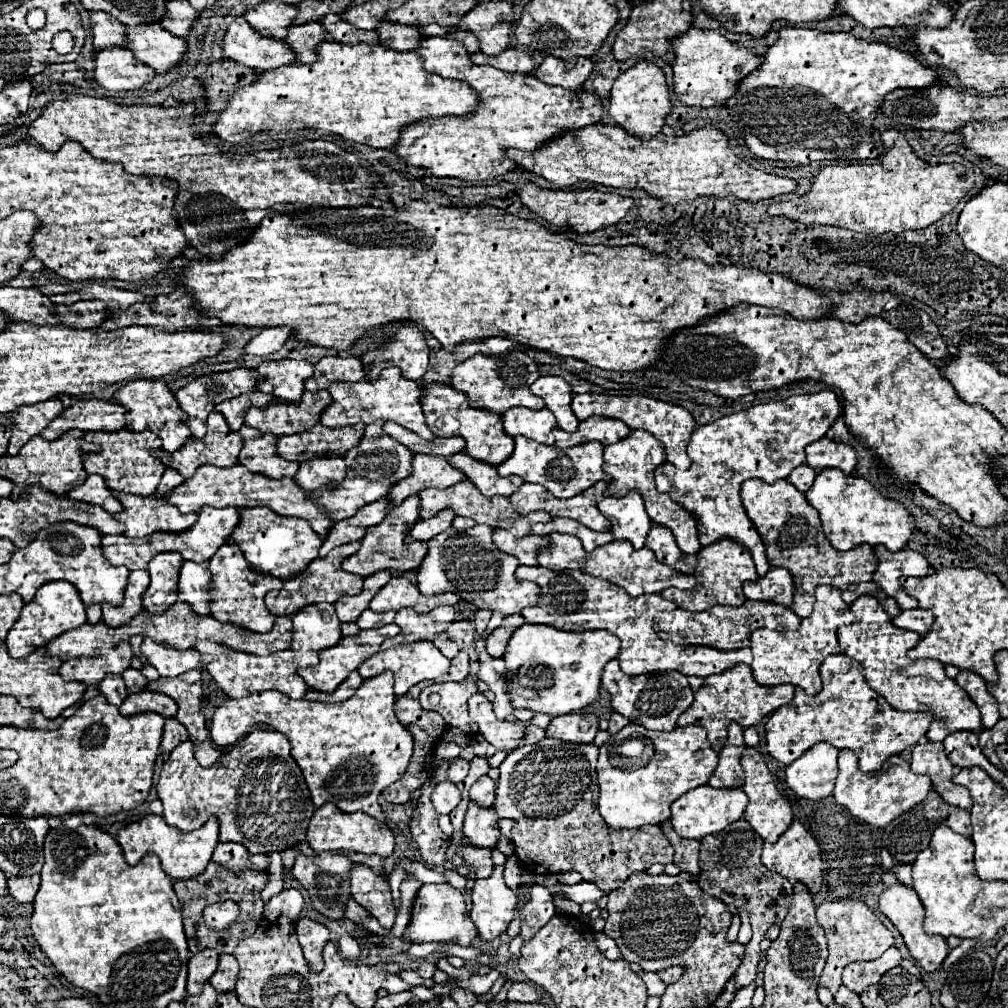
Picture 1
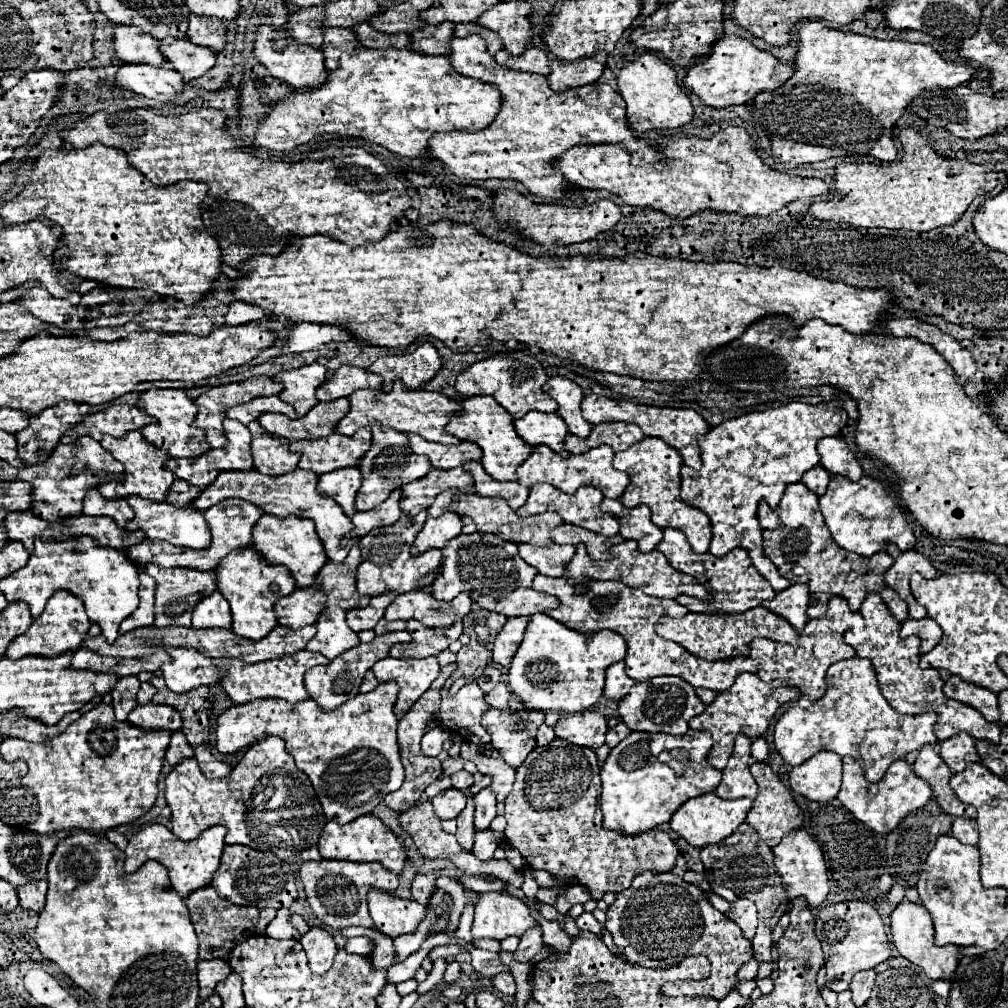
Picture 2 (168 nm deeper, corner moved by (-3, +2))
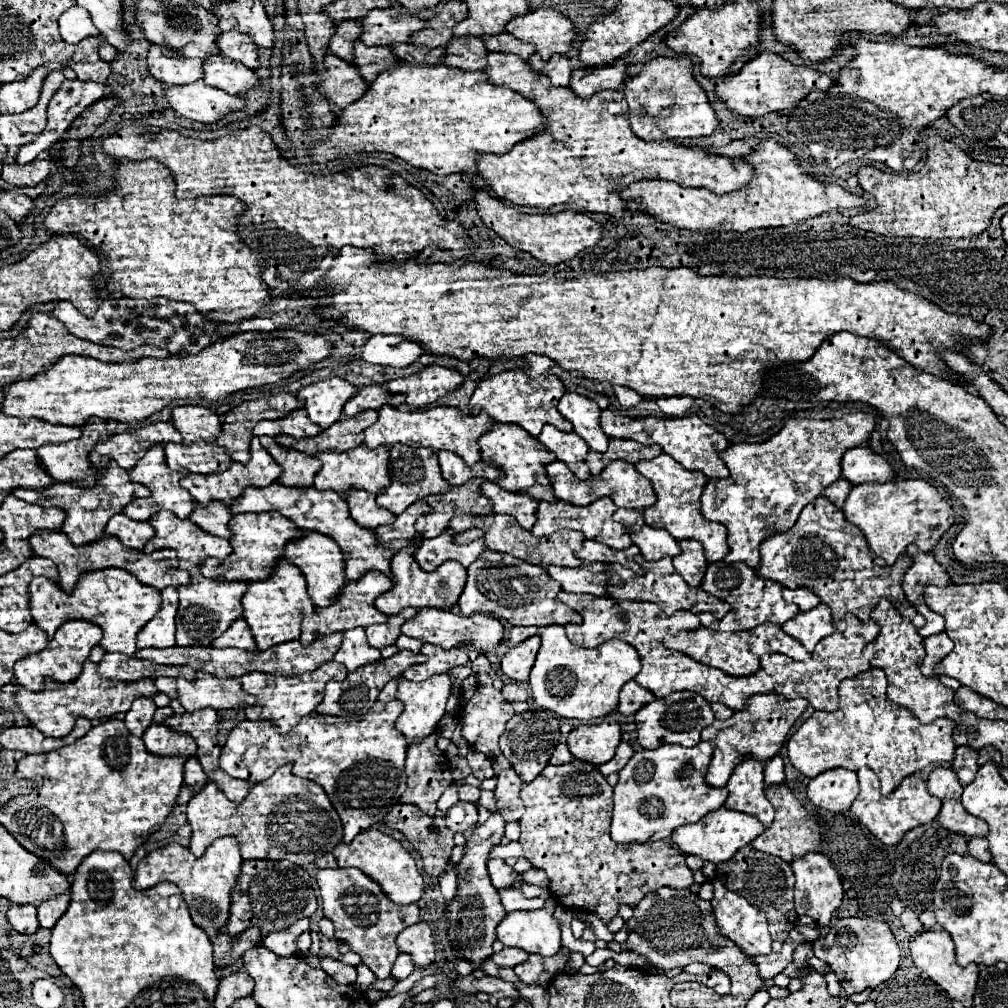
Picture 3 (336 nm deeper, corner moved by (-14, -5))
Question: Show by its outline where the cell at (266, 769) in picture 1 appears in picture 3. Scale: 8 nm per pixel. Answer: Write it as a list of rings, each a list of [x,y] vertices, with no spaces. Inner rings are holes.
[[[285,764],[275,774],[259,784],[253,784],[243,802],[235,804],[215,786],[207,782],[187,802],[187,822],[193,828],[189,850],[199,858],[205,848],[219,836],[235,836],[241,846],[241,856],[289,860],[297,866],[307,866],[319,856],[333,852],[343,840],[343,826],[339,814],[321,786],[313,780],[299,778],[291,772],[293,764]]]

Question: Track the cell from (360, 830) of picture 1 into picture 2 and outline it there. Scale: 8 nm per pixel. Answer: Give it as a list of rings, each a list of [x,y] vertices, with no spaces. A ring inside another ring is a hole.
[[[362,815],[354,819],[348,825],[338,825],[336,821],[328,821],[322,829],[320,841],[318,841],[320,855],[324,859],[346,859],[346,861],[378,861],[388,871],[400,875],[406,863],[406,853],[396,839],[396,835],[374,815]]]

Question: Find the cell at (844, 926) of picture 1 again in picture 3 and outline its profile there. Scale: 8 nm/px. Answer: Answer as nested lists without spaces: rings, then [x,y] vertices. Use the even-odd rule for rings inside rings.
[[[845,916],[835,920],[835,924],[829,928],[825,936],[819,936],[813,942],[815,956],[825,960],[831,970],[837,974],[841,988],[847,996],[863,992],[865,988],[875,988],[881,982],[889,980],[893,972],[899,968],[901,950],[899,944],[889,930],[887,922],[873,920],[873,918],[857,918],[857,916]]]

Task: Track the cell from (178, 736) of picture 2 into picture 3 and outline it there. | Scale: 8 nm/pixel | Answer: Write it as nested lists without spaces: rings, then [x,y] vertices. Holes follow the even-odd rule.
[[[189,756],[185,762],[185,784],[199,790],[203,786],[203,782],[207,782],[207,776],[205,776],[199,760],[195,756]]]

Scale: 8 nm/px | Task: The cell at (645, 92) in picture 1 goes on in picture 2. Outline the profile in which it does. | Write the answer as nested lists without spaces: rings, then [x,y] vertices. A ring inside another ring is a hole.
[[[644,53],[636,61],[626,65],[616,81],[618,93],[626,101],[628,127],[636,133],[648,133],[656,129],[676,129],[688,125],[694,117],[694,107],[690,103],[690,97],[678,85],[676,71],[654,53]]]

